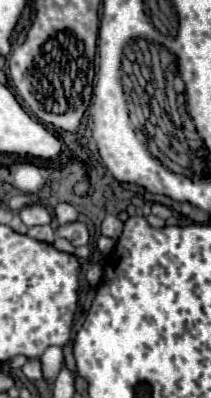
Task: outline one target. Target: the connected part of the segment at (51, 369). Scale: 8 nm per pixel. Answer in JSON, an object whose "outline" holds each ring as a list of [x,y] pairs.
{"outline":[[[50,346],[44,354],[42,354],[42,368],[44,368],[44,376],[54,382],[56,374],[60,372],[62,368],[62,360],[64,360],[64,354],[62,354],[62,348],[60,346]]]}

